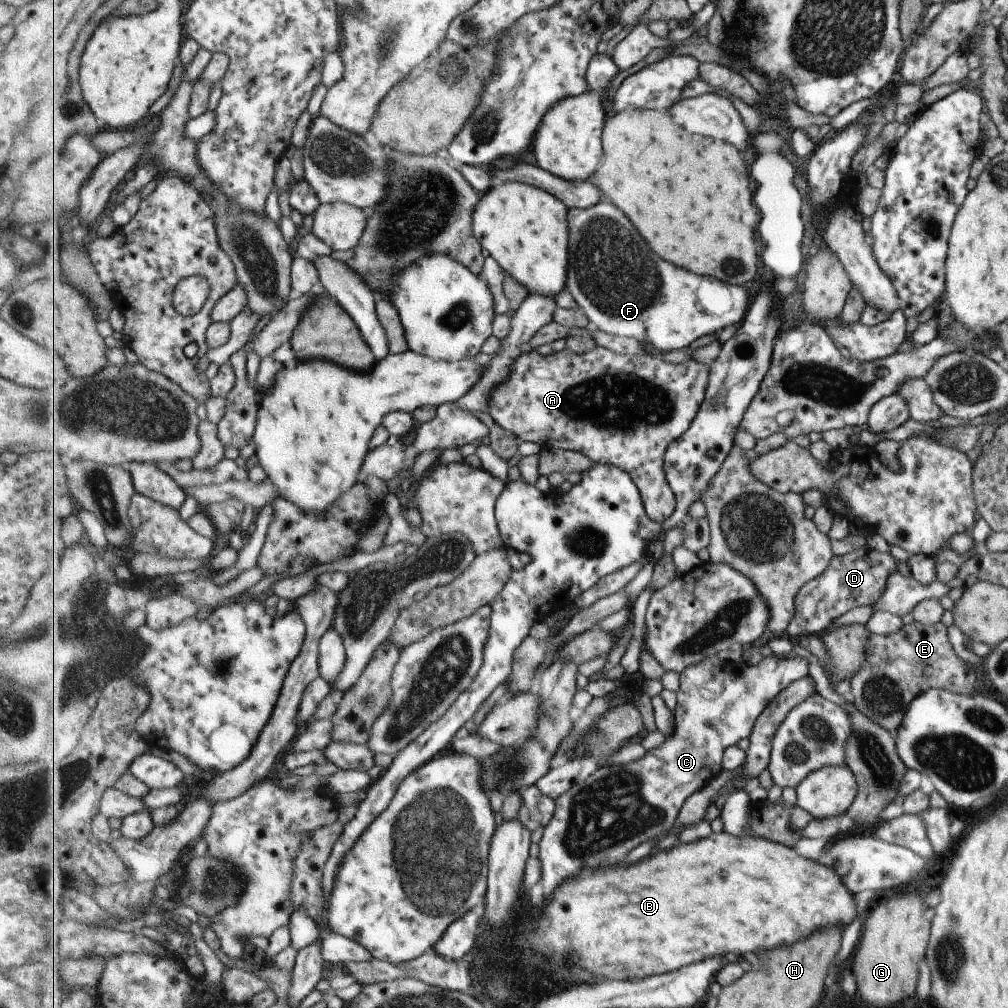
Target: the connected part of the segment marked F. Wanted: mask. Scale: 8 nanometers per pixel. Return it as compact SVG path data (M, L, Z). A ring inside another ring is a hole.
M599 202L586 209L569 210L570 257L566 288L575 297L578 306L592 322L592 327L607 334L633 337L645 344L652 344L657 353L670 353L691 348L693 342L702 341L705 335L717 332L741 322L751 304L747 290L731 286L717 278L695 276L693 272L665 262L657 256L631 220L613 204Z

